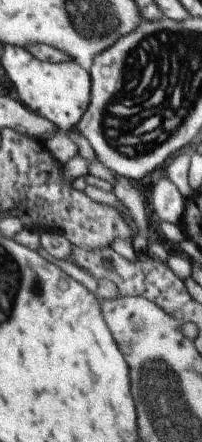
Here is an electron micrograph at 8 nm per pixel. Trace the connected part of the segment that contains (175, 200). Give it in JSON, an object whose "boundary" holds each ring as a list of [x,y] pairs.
{"boundary":[[[166,174],[155,182],[152,190],[152,208],[154,216],[166,222],[179,223],[182,219],[185,200],[178,186]]]}

